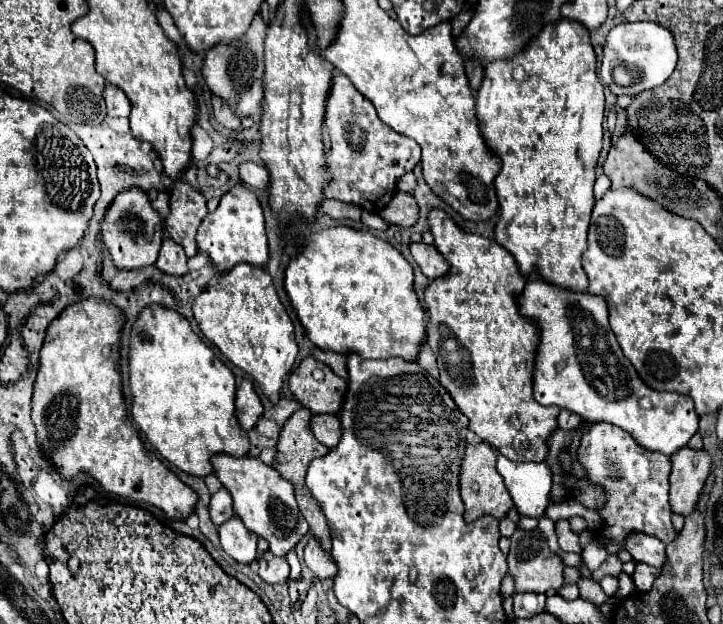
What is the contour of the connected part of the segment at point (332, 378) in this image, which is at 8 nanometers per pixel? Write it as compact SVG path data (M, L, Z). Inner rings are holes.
M307 357L291 373L289 389L313 413L339 413L347 393L347 381L335 375L323 361Z

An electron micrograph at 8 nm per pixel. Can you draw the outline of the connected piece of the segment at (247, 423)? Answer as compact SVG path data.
M243 379L241 387L237 389L235 407L237 407L235 413L237 413L241 427L245 431L251 431L263 413L263 405L261 405L261 399L259 399L259 395L249 379Z

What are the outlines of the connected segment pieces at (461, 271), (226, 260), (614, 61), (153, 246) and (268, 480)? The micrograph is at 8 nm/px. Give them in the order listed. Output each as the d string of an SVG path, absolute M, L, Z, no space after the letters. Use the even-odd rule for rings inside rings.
M433 209L429 213L429 227L435 237L437 251L443 253L451 265L449 275L431 281L425 289L425 307L429 313L427 343L431 343L437 351L435 357L441 373L439 381L459 411L469 419L469 429L485 443L493 445L511 461L545 461L549 453L547 441L559 427L557 415L561 409L555 405L543 407L533 399L533 367L539 333L533 321L519 315L517 295L523 291L525 277L519 275L519 265L505 247L477 233L463 233L443 211Z
M243 185L231 187L221 197L219 207L213 213L207 213L207 217L201 221L197 231L197 245L201 251L209 253L219 273L227 273L237 263L251 263L263 267L269 259L269 245L265 235L263 209L257 195Z
M639 21L639 23L619 23L615 25L605 41L603 49L603 63L601 63L601 79L605 85L611 87L615 95L639 95L647 89L663 85L671 73L675 71L677 65L677 49L675 49L675 39L667 27L653 23L653 21ZM623 65L625 69L635 69L641 73L641 79L631 79L627 87L615 83L613 71Z
M125 191L119 193L111 207L105 213L105 219L101 221L101 233L103 233L103 243L109 249L115 265L119 269L137 269L137 267L149 267L155 265L159 247L161 247L161 231L163 223L159 213L151 207L147 193L145 191Z
M225 453L215 455L211 461L215 467L215 475L233 497L235 515L247 525L249 531L269 543L269 551L273 555L285 557L305 535L309 535L309 525L293 497L293 485L283 479L273 467L265 465L257 457L237 459Z

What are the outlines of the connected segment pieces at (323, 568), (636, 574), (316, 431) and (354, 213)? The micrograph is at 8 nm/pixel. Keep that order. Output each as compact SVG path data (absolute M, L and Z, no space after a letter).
M309 539L307 547L305 547L305 563L307 563L307 567L309 567L319 579L333 577L333 575L337 573L337 563L335 563L335 559L331 557L331 553L323 551L323 547L319 545L317 539Z
M641 563L641 565L637 565L635 567L635 571L633 571L633 583L635 583L635 587L637 587L637 591L649 591L651 589L651 585L653 585L653 581L655 581L655 577L659 577L661 575L661 571L659 569L655 569L655 567L649 567L649 565L645 565L645 563Z
M313 415L311 429L317 441L329 449L333 449L341 439L341 421L337 415Z
M325 199L321 203L321 211L325 211L331 219L351 219L351 221L361 219L361 209L359 207L355 207L351 203L333 201L333 199Z

